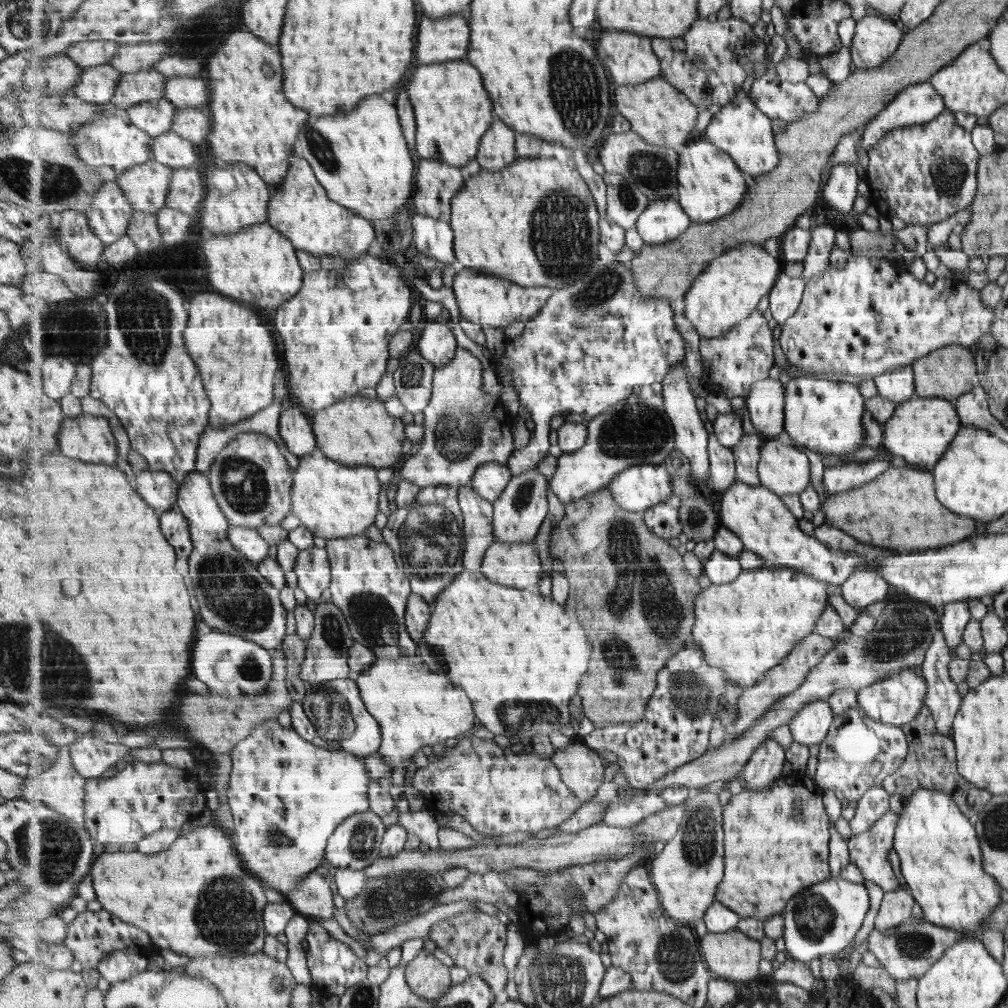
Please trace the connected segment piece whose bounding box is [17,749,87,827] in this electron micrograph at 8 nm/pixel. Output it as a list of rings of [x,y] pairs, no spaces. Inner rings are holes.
[[[63,749],[59,760],[46,773],[33,773],[23,777],[23,786],[17,798],[32,803],[47,803],[49,808],[64,814],[85,827],[85,794],[87,779],[76,771],[68,749]]]

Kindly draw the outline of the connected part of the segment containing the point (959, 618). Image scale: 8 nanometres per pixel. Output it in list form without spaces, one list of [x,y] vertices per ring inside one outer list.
[[[968,601],[949,602],[941,606],[939,625],[941,634],[945,639],[945,645],[949,649],[949,657],[953,659],[954,649],[962,642],[962,632],[970,621]]]

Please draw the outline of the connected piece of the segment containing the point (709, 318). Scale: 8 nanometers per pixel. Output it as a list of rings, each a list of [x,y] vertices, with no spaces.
[[[745,242],[711,261],[711,266],[706,267],[687,292],[683,311],[697,327],[700,337],[722,337],[757,311],[763,296],[774,289],[784,264],[781,256],[771,256],[763,245]]]

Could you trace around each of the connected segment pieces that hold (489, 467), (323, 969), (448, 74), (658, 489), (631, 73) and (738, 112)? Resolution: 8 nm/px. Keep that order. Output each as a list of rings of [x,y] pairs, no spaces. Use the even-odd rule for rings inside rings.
[[[499,463],[485,464],[477,469],[471,486],[485,500],[494,503],[502,496],[513,476],[514,472],[505,465]]]
[[[309,923],[307,960],[309,969],[311,969],[311,978],[313,986],[319,988],[325,994],[337,995],[342,997],[347,989],[358,985],[363,979],[370,975],[370,969],[365,963],[365,959],[359,958],[351,946],[335,938],[330,930],[323,927],[321,923]]]
[[[449,61],[419,66],[407,84],[416,115],[417,153],[461,168],[477,160],[483,136],[494,125],[494,103],[481,72],[469,62]]]
[[[665,464],[637,465],[619,473],[607,488],[625,510],[645,512],[673,495],[669,474]]]
[[[609,30],[607,34],[601,32],[601,40],[597,40],[597,48],[599,48],[602,62],[609,70],[613,84],[616,86],[637,86],[661,77],[662,62],[654,51],[652,39],[652,37],[631,32],[615,30]]]
[[[739,90],[737,98],[713,116],[702,138],[727,151],[734,158],[742,172],[753,178],[765,177],[774,172],[781,163],[781,155],[776,142],[773,120],[764,114],[752,100]]]

